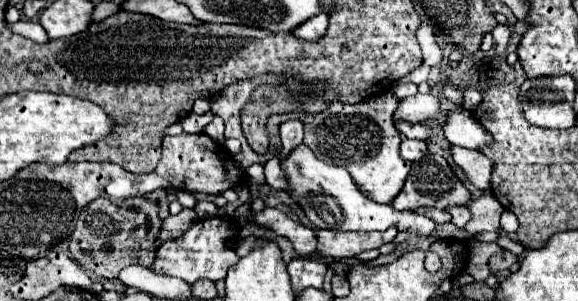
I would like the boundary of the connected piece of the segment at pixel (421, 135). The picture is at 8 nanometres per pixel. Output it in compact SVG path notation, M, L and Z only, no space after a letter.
M395 121L395 127L401 135L409 137L409 139L417 139L417 141L429 141L433 137L431 127L427 123L403 123L403 121Z

